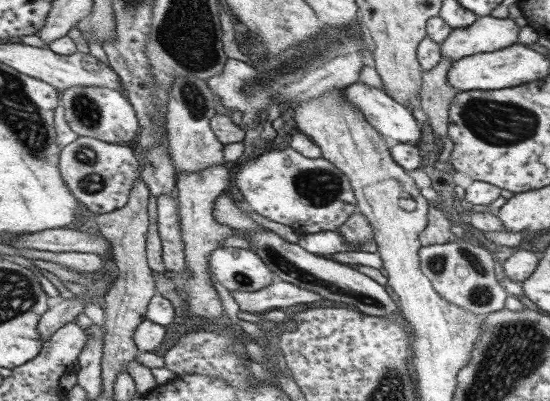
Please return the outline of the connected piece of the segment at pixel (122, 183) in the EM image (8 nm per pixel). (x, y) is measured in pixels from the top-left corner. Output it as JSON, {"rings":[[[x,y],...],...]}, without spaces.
{"rings":[[[78,136],[63,148],[61,167],[63,179],[77,199],[98,215],[125,207],[130,201],[131,193],[134,193],[135,182],[139,181],[136,149],[89,136]]]}

